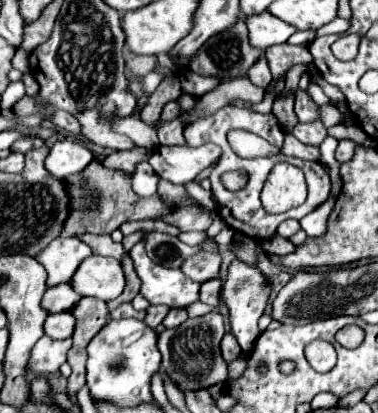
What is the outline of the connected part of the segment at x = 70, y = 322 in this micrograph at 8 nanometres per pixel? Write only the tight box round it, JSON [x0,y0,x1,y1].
[44,312,74,340]

